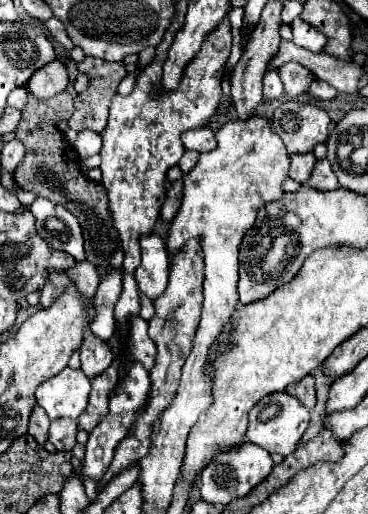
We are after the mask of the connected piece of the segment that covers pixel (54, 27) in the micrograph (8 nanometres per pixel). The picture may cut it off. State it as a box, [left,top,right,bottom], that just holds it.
[45,18,73,52]

